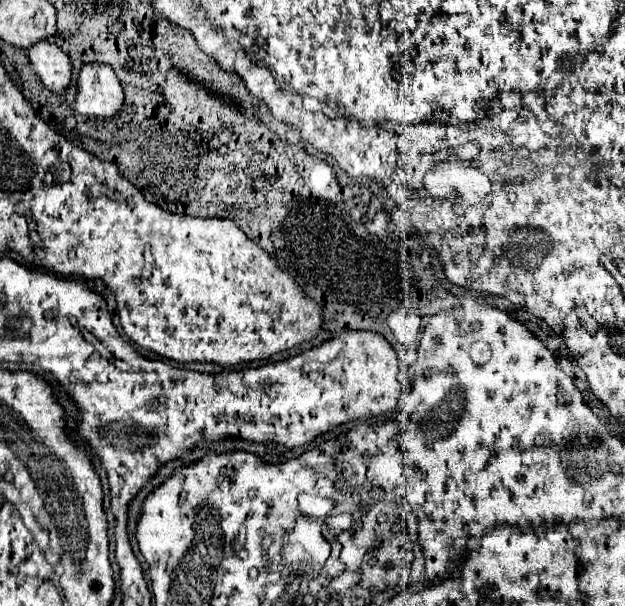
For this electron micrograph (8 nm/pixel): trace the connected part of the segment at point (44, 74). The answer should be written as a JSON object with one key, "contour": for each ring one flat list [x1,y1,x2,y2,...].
{"contour":[[39,42,27,50,31,66,39,74,45,88,63,94,71,82,73,66,69,56,51,42]]}

